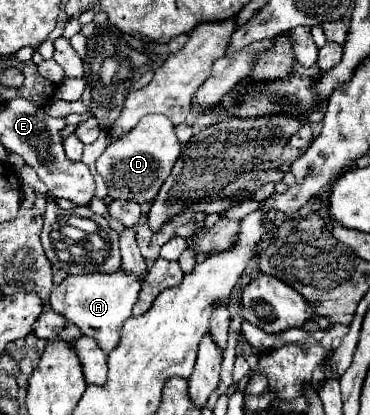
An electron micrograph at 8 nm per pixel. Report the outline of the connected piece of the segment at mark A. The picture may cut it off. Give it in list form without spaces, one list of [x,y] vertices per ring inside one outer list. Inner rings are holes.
[[[123,269],[115,273],[89,273],[89,275],[69,275],[51,291],[51,307],[59,311],[67,321],[75,323],[83,335],[93,337],[103,353],[111,353],[119,343],[121,325],[131,317],[131,309],[137,301],[141,283],[137,277],[127,275]]]

